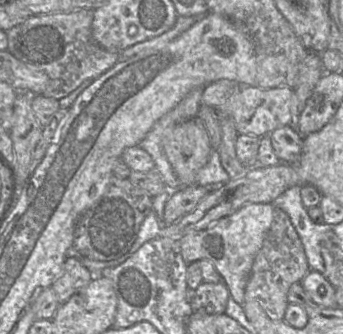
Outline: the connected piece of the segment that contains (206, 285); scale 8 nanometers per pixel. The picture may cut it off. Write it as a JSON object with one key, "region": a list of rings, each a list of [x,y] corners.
{"region":[[[204,282],[193,291],[192,309],[195,313],[224,314],[230,299],[228,288],[222,282]]]}

